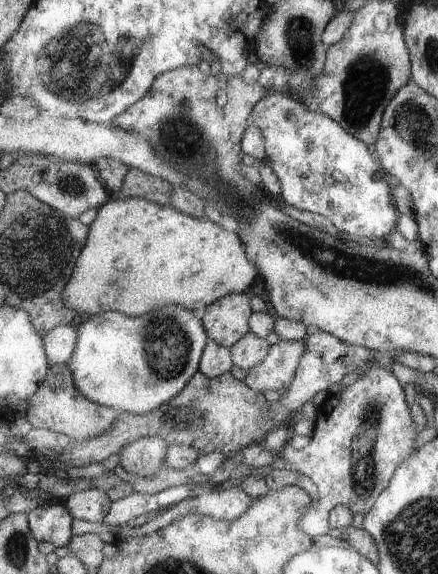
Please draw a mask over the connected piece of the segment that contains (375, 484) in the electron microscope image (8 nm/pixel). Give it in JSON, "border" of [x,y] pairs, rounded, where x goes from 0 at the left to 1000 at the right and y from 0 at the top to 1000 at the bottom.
{"border":[[[852,632],[813,666],[788,676],[765,679],[747,697],[724,709],[724,728],[719,730],[719,754],[705,772],[685,784],[671,782],[662,774],[644,782],[642,794],[614,786],[603,774],[573,774],[555,780],[527,796],[514,810],[473,836],[486,836],[500,845],[527,834],[532,822],[546,810],[591,815],[598,821],[614,819],[642,807],[676,822],[703,829],[719,841],[728,855],[728,869],[719,871],[703,887],[694,902],[685,908],[685,922],[701,927],[710,936],[719,932],[747,932],[753,920],[753,894],[772,880],[797,882],[806,894],[840,895],[861,876],[865,864],[888,848],[906,815],[925,807],[952,786],[952,740],[943,733],[934,702],[925,695],[922,669],[916,667],[897,646],[874,643]]]}

